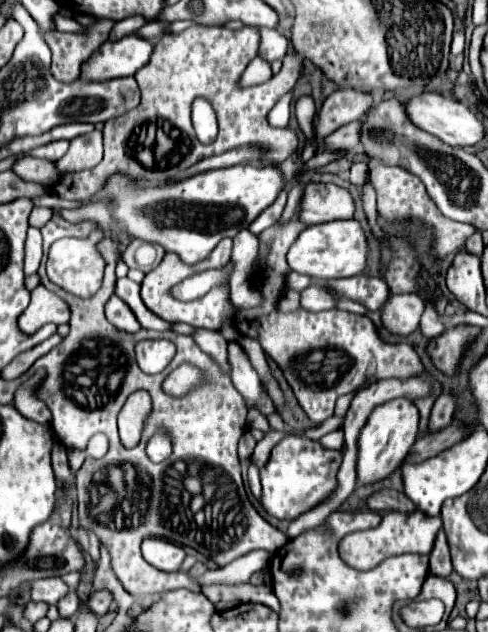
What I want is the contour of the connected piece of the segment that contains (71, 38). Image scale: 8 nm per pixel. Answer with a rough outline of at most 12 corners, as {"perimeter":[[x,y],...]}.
{"perimeter":[[111,19],[85,35],[45,33],[53,77],[77,79],[81,63],[109,37]]}

